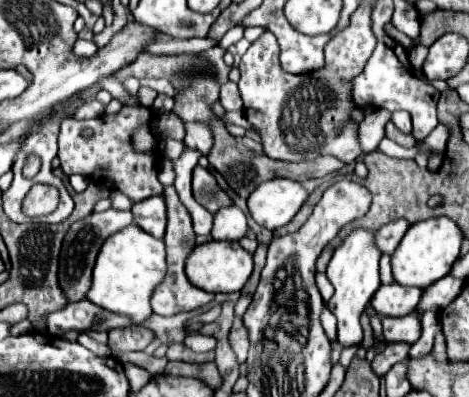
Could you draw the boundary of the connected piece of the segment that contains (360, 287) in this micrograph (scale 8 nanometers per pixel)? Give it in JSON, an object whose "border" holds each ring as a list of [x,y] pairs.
{"border":[[[355,229],[345,241],[343,245],[339,245],[329,261],[327,267],[327,277],[335,287],[333,297],[329,299],[329,309],[331,313],[337,317],[337,341],[343,347],[349,345],[361,345],[363,339],[363,329],[359,323],[361,313],[365,311],[365,307],[369,305],[371,297],[375,295],[375,291],[379,289],[381,281],[379,281],[379,259],[381,253],[373,243],[375,233],[367,231],[367,229]]]}

